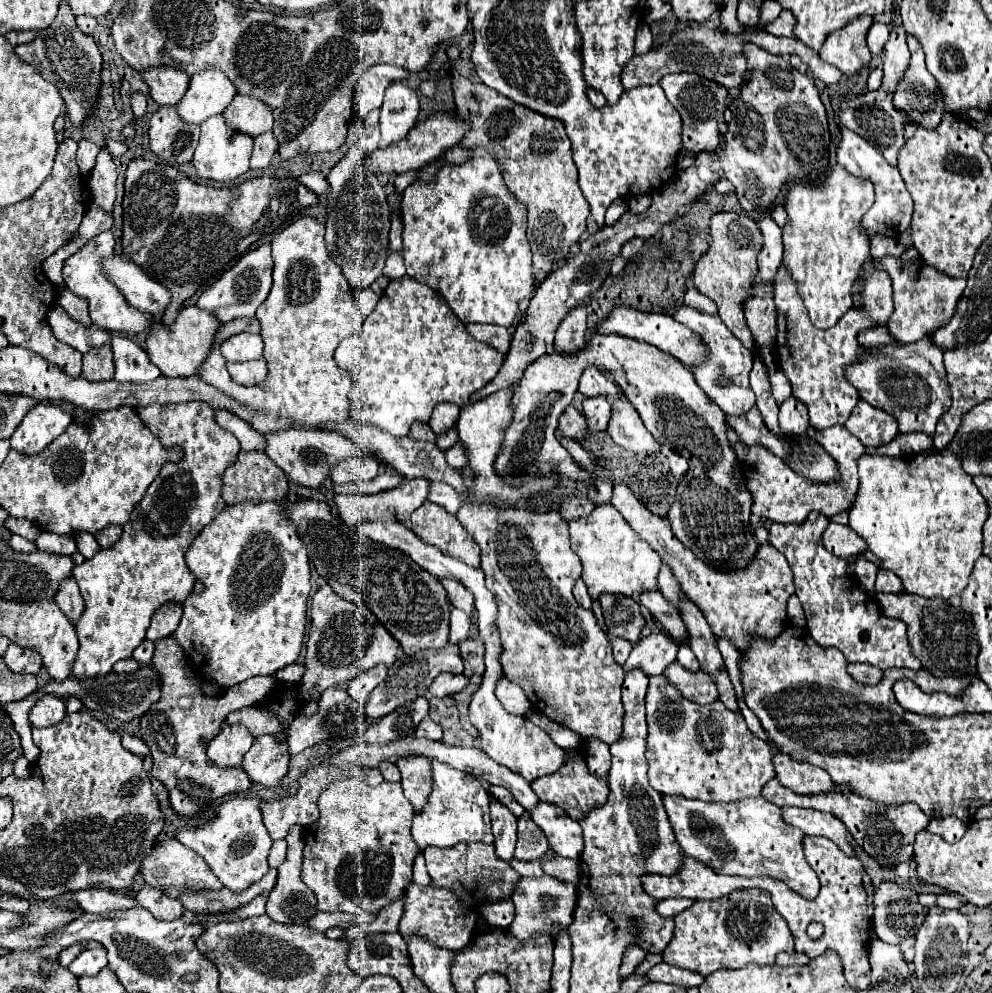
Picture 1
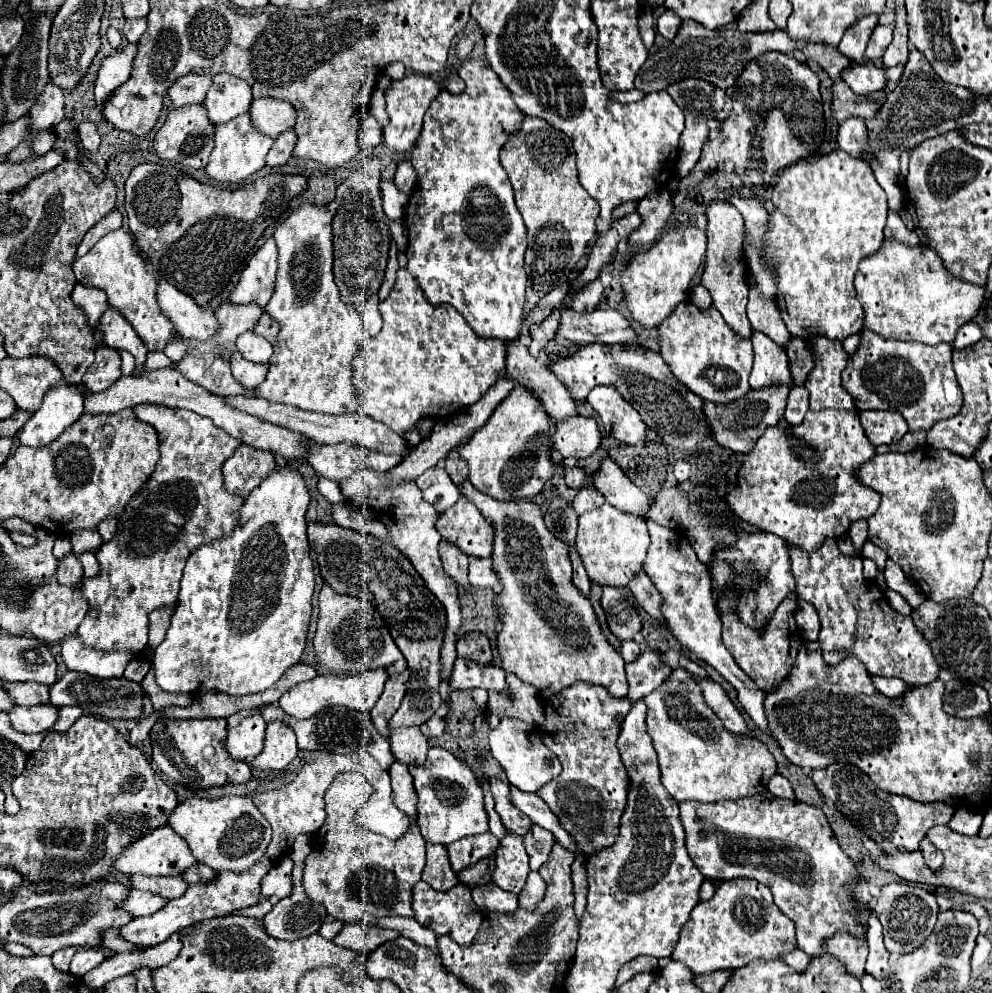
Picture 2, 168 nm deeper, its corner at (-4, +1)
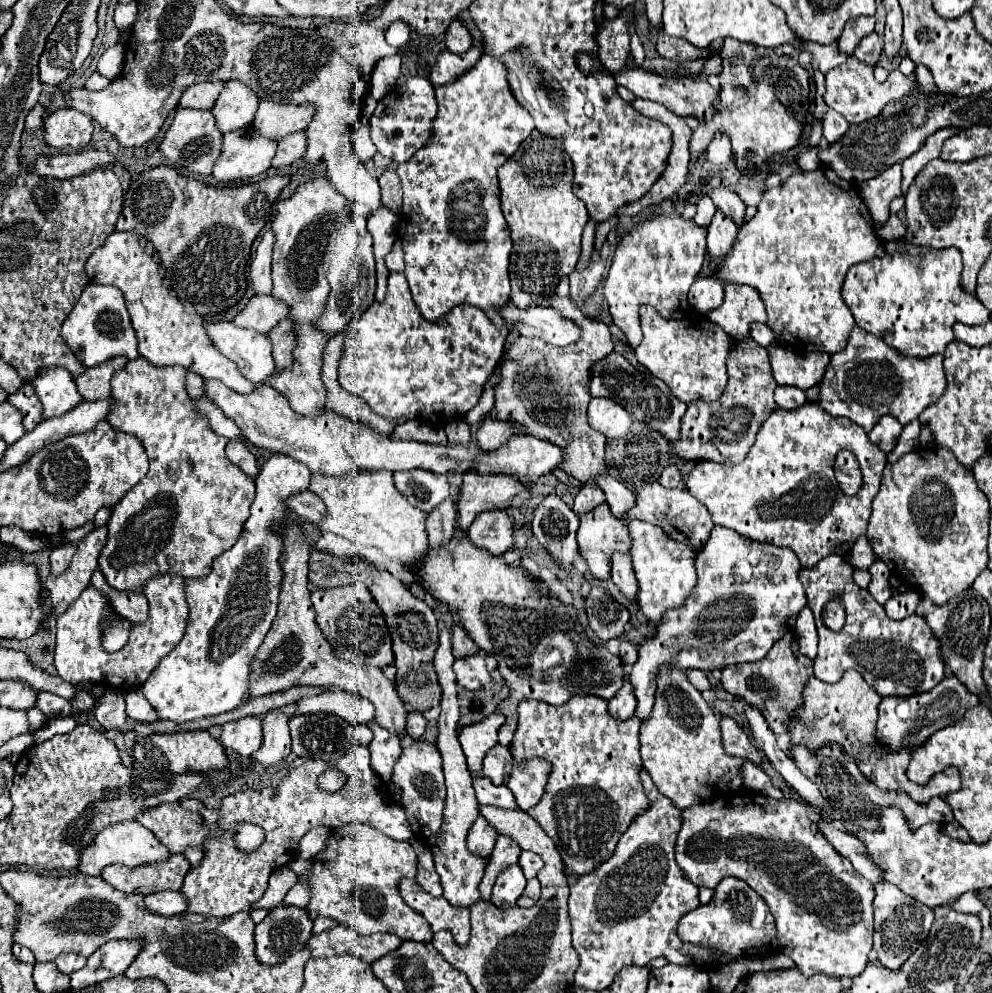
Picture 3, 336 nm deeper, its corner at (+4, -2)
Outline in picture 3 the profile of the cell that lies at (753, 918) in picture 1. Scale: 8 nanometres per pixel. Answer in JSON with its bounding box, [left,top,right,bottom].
[678,878,778,958]

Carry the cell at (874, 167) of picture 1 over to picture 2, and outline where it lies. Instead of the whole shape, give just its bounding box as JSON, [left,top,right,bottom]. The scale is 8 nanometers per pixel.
[838,117,868,159]

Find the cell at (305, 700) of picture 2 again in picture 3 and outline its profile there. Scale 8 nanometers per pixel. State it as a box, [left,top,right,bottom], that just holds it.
[294,690,374,724]

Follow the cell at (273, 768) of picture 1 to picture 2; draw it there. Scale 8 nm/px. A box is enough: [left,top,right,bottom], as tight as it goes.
[252,721,298,769]

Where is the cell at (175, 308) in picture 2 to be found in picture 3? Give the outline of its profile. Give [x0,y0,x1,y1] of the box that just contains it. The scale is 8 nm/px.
[206,322,274,384]

